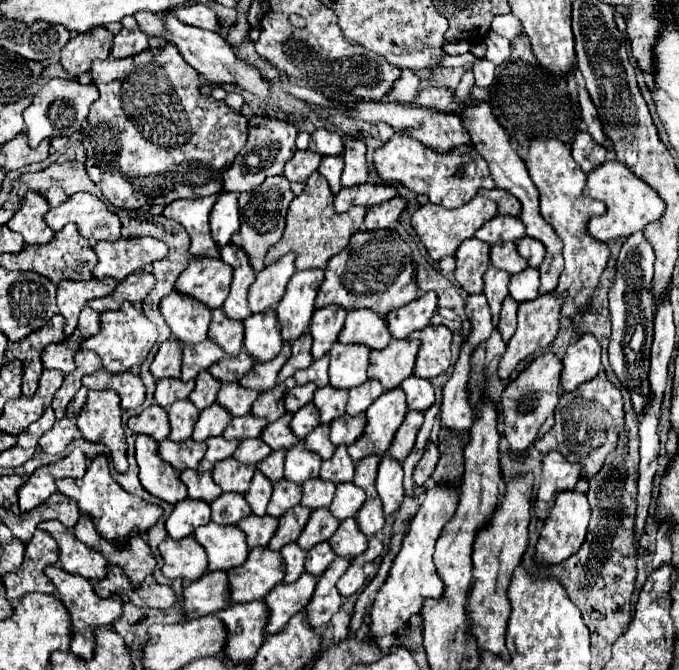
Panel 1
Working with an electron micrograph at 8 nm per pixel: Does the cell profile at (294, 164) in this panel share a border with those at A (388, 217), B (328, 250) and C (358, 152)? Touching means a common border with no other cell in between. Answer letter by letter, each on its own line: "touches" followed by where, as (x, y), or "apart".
A: apart
B: touches (309, 175)
C: apart

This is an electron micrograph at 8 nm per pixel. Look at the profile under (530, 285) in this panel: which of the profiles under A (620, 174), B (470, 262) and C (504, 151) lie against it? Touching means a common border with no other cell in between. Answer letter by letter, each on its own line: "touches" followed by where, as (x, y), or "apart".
A: apart
B: apart
C: touches (538, 281)

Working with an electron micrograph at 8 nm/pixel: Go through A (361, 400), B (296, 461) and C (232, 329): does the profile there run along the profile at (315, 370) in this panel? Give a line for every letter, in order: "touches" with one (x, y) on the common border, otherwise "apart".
A: apart
B: apart
C: apart

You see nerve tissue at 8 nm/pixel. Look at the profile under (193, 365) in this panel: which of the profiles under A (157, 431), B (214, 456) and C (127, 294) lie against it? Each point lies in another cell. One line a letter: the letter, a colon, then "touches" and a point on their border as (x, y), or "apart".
A: apart
B: apart
C: apart

